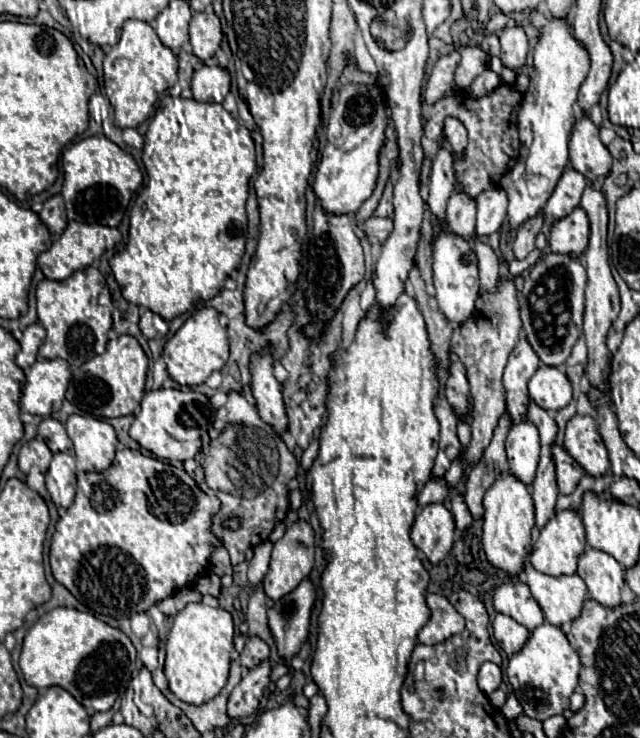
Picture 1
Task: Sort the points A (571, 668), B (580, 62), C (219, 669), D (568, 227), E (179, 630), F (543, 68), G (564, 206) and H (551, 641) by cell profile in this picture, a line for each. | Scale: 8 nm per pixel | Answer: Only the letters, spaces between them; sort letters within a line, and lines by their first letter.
A H
B F
C E
D
G

